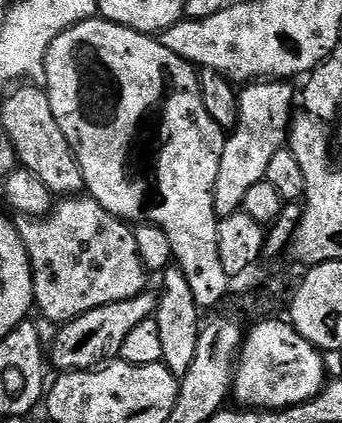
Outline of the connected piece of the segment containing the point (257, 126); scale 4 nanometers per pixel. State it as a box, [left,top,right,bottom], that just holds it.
[215,79,297,218]

